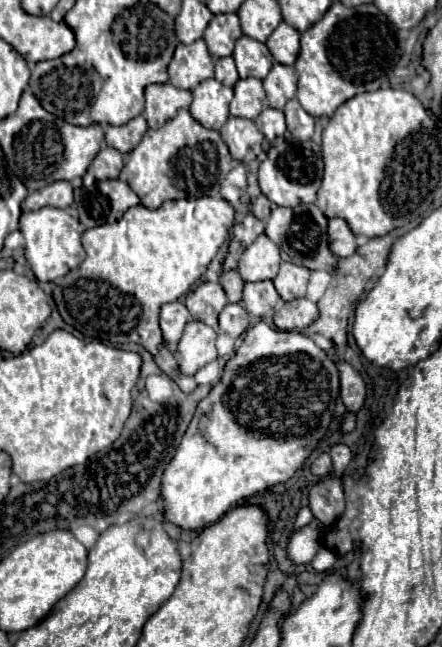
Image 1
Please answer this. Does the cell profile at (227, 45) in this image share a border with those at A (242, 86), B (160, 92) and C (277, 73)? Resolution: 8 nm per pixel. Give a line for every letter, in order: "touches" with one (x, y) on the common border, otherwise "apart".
A: apart
B: apart
C: apart

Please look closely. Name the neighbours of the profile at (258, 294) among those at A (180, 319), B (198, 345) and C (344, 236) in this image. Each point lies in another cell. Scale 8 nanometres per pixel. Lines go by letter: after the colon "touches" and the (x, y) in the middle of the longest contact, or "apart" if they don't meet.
A: apart
B: apart
C: apart

